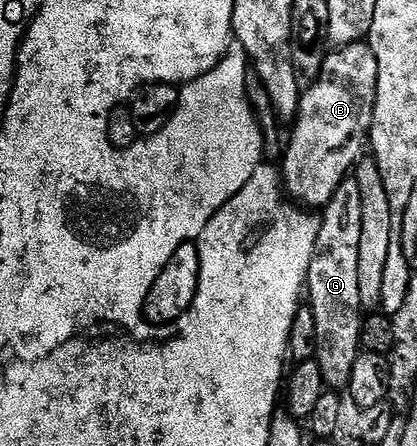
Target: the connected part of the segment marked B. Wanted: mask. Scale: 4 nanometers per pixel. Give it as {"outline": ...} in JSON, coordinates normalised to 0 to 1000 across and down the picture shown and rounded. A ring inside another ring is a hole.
{"outline":[[[851,94],[844,101],[818,103],[801,114],[794,114],[775,139],[775,152],[767,155],[765,170],[722,209],[717,229],[717,249],[703,267],[700,280],[705,287],[695,305],[695,318],[686,332],[681,345],[681,363],[671,368],[674,401],[683,426],[683,433],[693,439],[698,451],[715,455],[717,460],[739,464],[748,471],[767,471],[779,462],[787,462],[791,448],[799,444],[801,430],[818,417],[832,395],[842,388],[842,381],[851,374],[854,365],[863,359],[871,348],[868,327],[878,323],[880,309],[885,307],[890,283],[894,274],[894,247],[897,233],[904,224],[904,175],[906,175],[906,139],[897,128],[894,112],[882,99],[871,94]]]}

